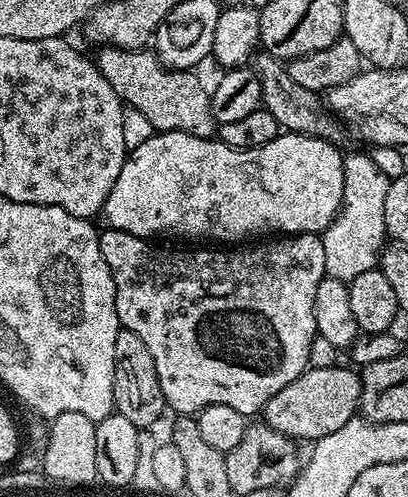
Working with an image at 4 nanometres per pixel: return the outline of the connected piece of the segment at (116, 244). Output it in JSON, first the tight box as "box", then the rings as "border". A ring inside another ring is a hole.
{"box":[98,229,327,416],"border":[[[103,229],[98,235],[100,252],[104,252],[104,260],[112,272],[112,280],[116,284],[116,316],[121,329],[136,332],[144,344],[148,344],[148,352],[152,352],[152,360],[156,360],[156,376],[160,380],[160,388],[166,397],[166,405],[178,416],[194,416],[198,411],[212,404],[228,404],[228,408],[236,408],[236,412],[247,416],[257,415],[284,384],[292,384],[296,376],[308,366],[308,352],[312,348],[312,340],[316,336],[316,320],[314,319],[314,301],[316,288],[320,288],[320,280],[327,277],[325,270],[324,244],[316,234],[296,234],[278,236],[273,240],[262,240],[257,244],[246,244],[241,248],[210,248],[214,250],[165,250],[153,241],[137,238],[123,230]]]}

